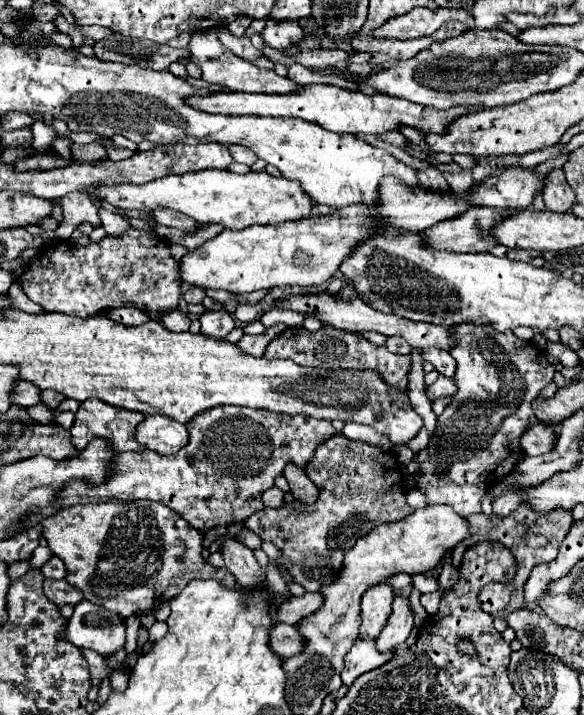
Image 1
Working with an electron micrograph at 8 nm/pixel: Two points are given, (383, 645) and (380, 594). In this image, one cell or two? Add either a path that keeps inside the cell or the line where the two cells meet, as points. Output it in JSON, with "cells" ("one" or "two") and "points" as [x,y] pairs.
{"cells":"two","points":[[375,640],[392,614],[392,603],[397,595]]}

